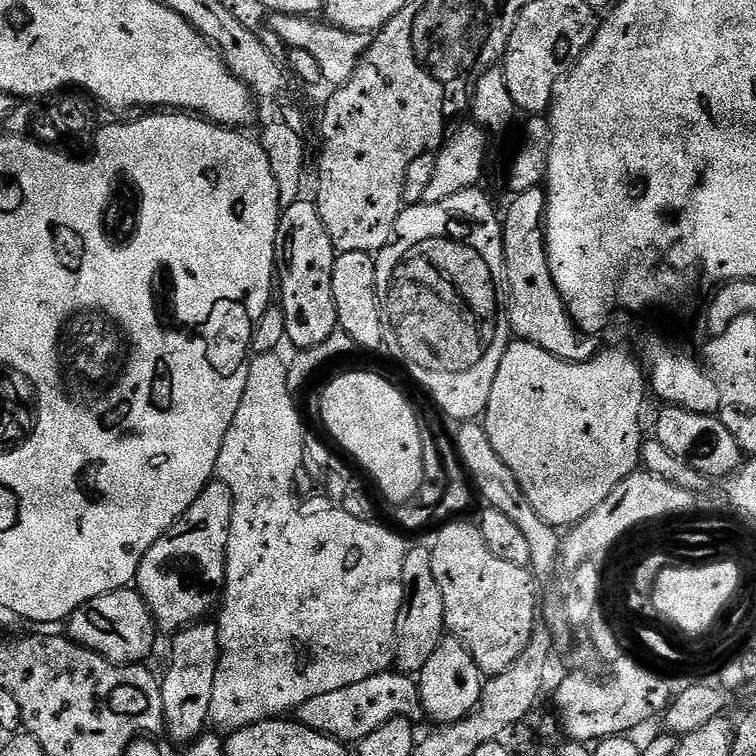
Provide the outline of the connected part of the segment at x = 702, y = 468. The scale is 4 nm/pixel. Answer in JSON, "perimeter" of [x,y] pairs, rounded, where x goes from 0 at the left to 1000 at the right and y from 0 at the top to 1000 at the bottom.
{"perimeter":[[[878,537],[874,541],[868,550],[865,581],[876,585],[876,590],[881,590],[886,601],[892,601],[892,606],[902,606],[918,622],[931,626],[938,632],[962,632],[979,618],[981,599],[976,585],[968,578],[966,569],[960,569],[951,549],[914,545],[893,537]]]}

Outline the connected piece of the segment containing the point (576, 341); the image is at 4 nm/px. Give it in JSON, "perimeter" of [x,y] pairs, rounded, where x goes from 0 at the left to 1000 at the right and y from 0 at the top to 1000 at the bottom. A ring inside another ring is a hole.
{"perimeter":[[[698,246],[677,265],[672,282],[665,282],[664,300],[667,304],[667,358],[664,370],[672,374],[672,392],[669,386],[669,423],[676,443],[683,450],[693,450],[697,455],[712,458],[739,476],[753,476],[757,481],[769,481],[782,476],[791,464],[787,443],[771,439],[757,423],[751,407],[746,402],[743,389],[738,389],[738,378],[733,378],[733,368],[728,362],[725,351],[725,324],[722,321],[722,254],[718,247]]]}

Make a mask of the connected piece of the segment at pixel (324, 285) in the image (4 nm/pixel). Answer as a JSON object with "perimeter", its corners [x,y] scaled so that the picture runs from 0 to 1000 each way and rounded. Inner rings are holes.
{"perimeter":[[[394,263],[372,279],[362,365],[368,372],[368,405],[373,415],[378,415],[378,450],[382,456],[388,455],[388,462],[422,458],[447,437],[447,410],[442,405],[442,347],[446,337],[444,327],[437,320],[437,310],[431,310],[431,299],[411,263]]]}

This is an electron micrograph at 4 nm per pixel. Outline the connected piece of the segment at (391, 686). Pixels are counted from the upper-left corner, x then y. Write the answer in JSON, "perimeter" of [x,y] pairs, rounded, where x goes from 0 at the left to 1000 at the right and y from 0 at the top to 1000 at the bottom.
{"perimeter":[[[515,886],[484,897],[484,902],[468,902],[447,913],[421,918],[421,923],[410,923],[410,929],[399,929],[389,947],[396,956],[421,971],[448,979],[456,987],[471,987],[479,976],[484,976],[484,971],[495,971],[500,960],[511,960],[511,955],[528,947],[554,954],[558,947],[556,911],[544,893]]]}

